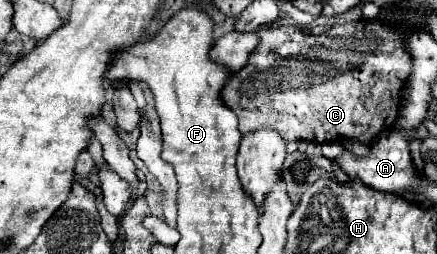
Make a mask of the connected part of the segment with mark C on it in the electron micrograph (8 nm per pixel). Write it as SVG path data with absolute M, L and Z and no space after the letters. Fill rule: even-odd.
M382 24L370 26L376 38L374 52L358 52L358 50L328 50L328 48L296 48L296 50L280 50L276 52L266 66L252 66L246 64L240 72L234 72L230 80L224 84L220 96L224 104L236 112L238 116L238 130L242 134L254 132L258 128L274 128L282 132L286 142L290 140L306 140L306 142L332 142L336 138L356 138L360 142L372 142L376 134L390 128L398 116L400 104L400 90L408 72L412 68L412 58L402 48L406 36L400 32L392 32ZM304 62L310 62L308 68Z

